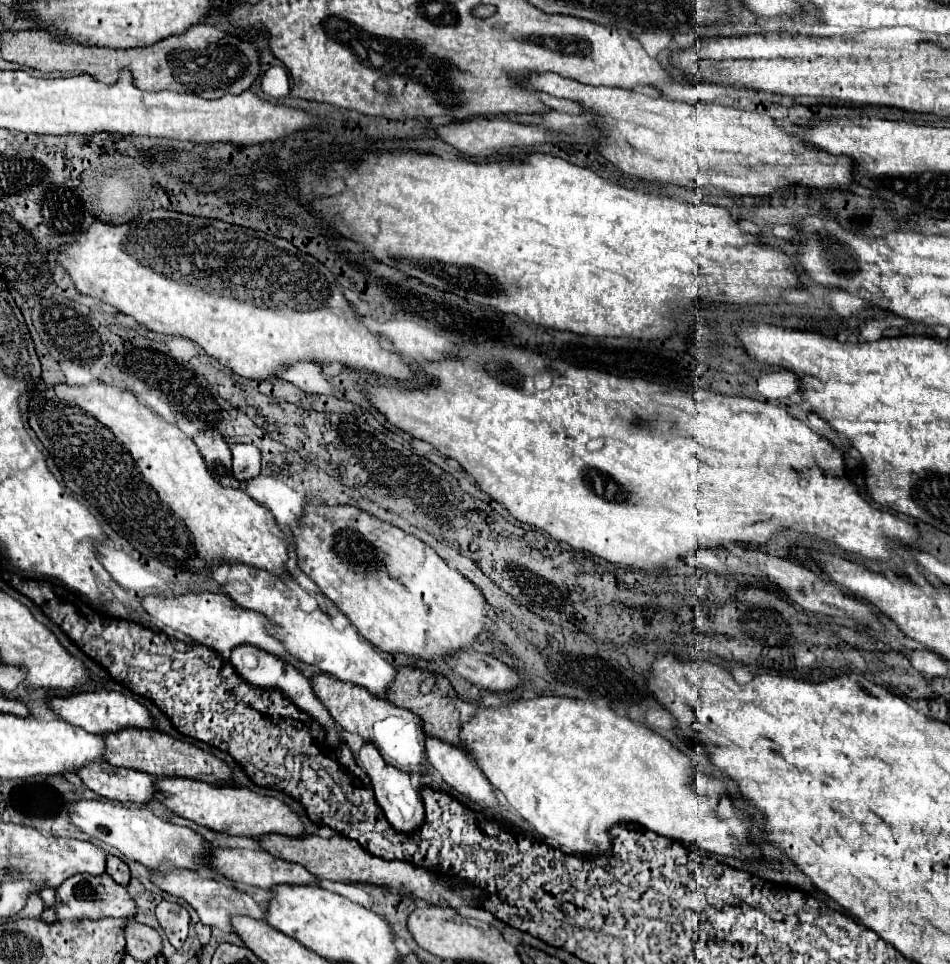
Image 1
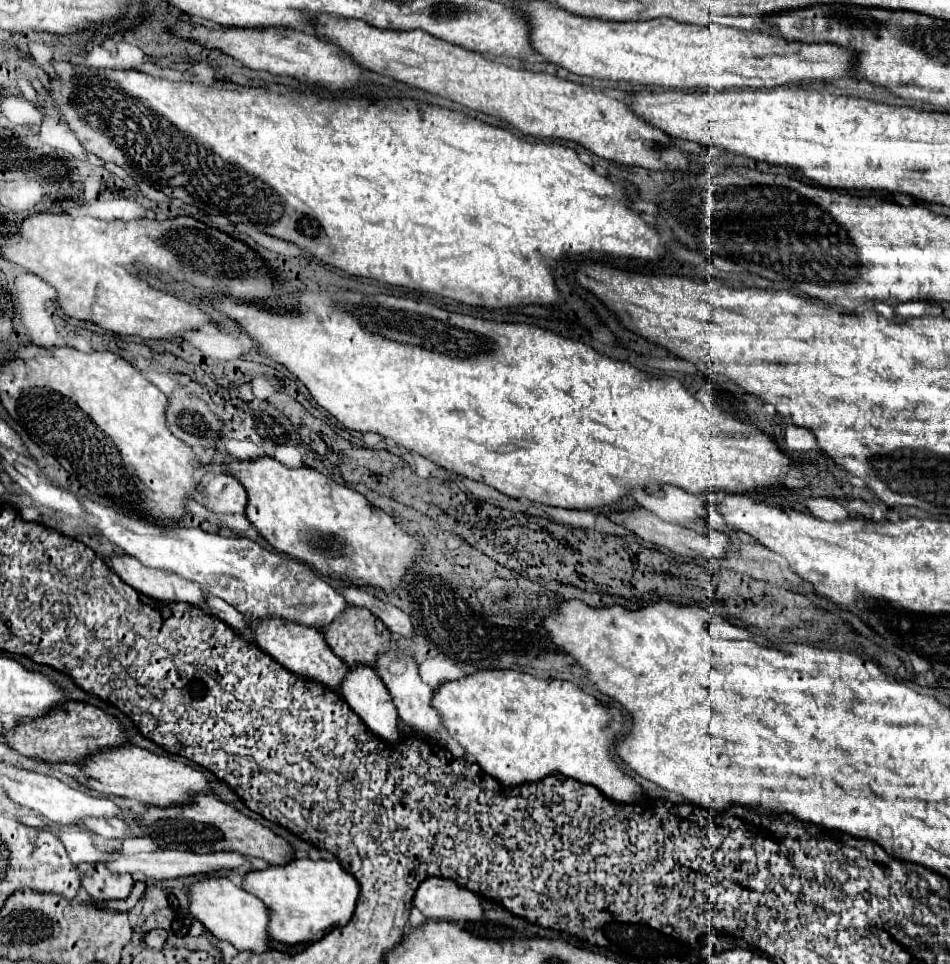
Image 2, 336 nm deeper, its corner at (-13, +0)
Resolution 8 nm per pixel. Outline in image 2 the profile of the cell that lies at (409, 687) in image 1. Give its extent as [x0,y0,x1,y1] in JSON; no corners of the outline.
[321,606,393,666]

